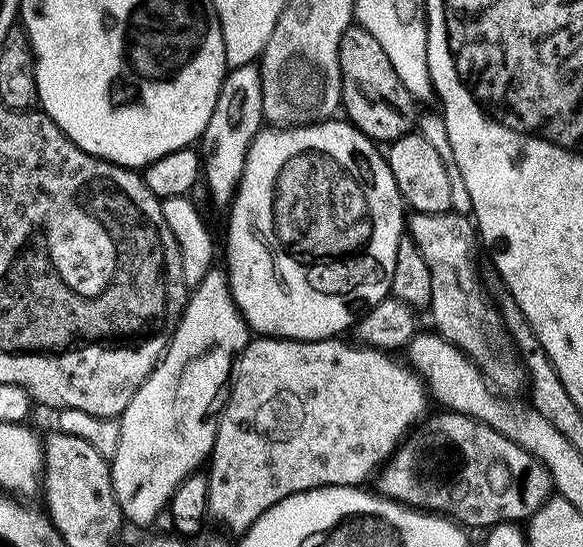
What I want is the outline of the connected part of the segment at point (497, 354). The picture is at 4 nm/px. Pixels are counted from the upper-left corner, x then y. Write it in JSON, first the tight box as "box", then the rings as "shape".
{"box":[406,211,526,395],"shape":[[[449,211],[430,215],[412,213],[406,221],[407,236],[418,243],[418,251],[430,267],[430,303],[435,332],[454,343],[480,368],[493,389],[504,395],[516,395],[526,385],[526,370],[518,356],[516,344],[504,325],[497,302],[484,297],[480,269],[476,266],[478,234],[473,218],[467,212]]]}

